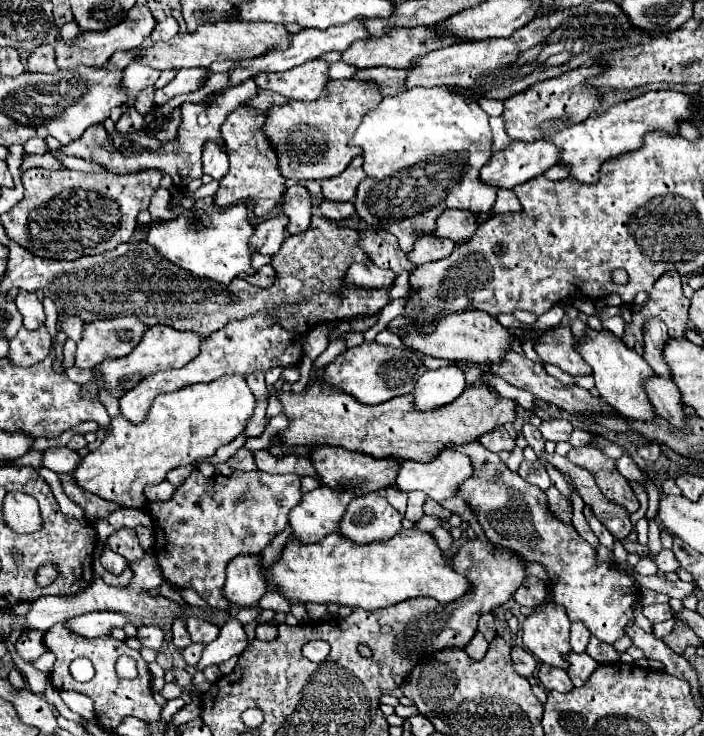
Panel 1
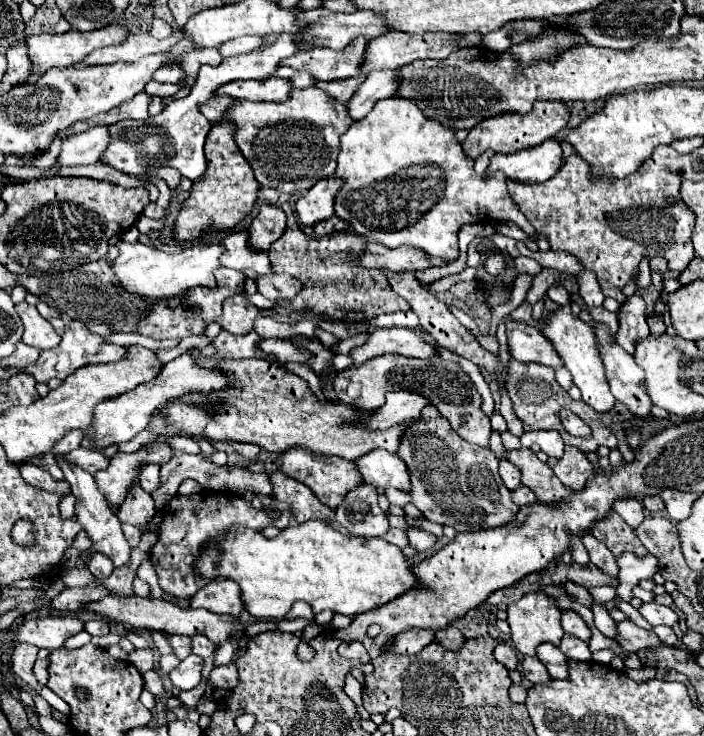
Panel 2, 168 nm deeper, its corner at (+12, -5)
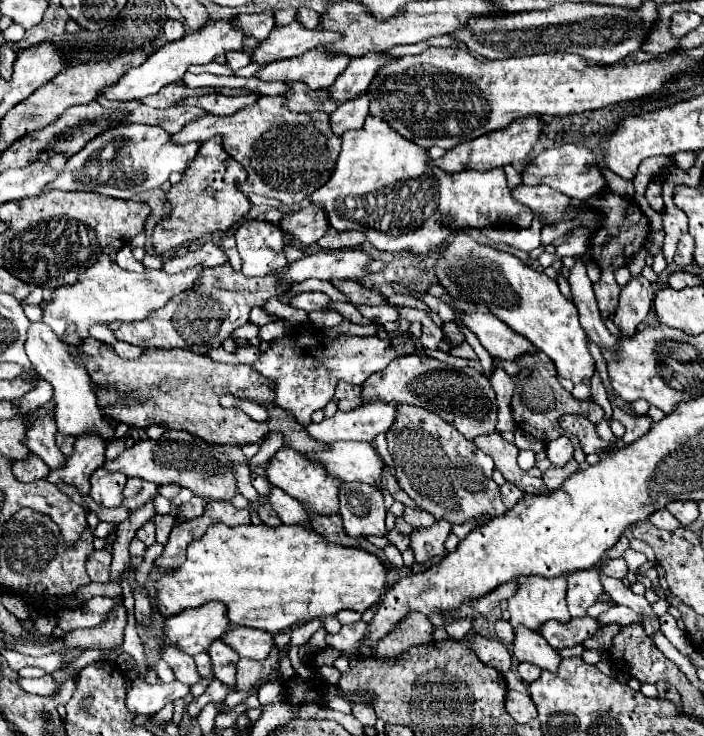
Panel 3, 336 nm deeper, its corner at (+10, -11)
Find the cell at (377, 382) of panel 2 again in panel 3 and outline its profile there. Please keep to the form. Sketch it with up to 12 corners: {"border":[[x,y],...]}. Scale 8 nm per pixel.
{"border":[[424,351],[362,383],[362,403],[424,407],[468,441],[494,433],[496,395],[474,367]]}

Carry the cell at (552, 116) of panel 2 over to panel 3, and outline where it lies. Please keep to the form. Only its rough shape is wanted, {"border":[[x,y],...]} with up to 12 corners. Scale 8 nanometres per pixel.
{"border":[[538,115],[460,143],[434,167],[488,171],[524,161],[542,135]]}

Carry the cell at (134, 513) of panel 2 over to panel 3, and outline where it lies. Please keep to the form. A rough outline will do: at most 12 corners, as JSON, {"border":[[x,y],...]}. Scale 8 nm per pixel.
{"border":[[146,521],[136,537],[150,547],[154,543],[154,521]]}

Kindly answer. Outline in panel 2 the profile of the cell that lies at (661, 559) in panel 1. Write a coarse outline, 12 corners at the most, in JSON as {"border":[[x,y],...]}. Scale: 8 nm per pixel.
{"border":[[622,553],[616,559],[618,593],[633,598],[632,587],[658,571],[654,555]]}

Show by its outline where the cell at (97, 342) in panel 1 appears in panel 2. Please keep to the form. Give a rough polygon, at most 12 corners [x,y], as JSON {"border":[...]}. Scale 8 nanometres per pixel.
{"border":[[70,321],[62,343],[24,369],[38,383],[64,379],[92,363],[112,363],[126,349]]}

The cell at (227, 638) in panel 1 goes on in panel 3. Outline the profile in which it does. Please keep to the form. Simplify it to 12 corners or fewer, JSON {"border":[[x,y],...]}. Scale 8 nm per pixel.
{"border":[[134,671],[126,705],[136,715],[154,715],[190,693],[180,681],[150,685]]}

